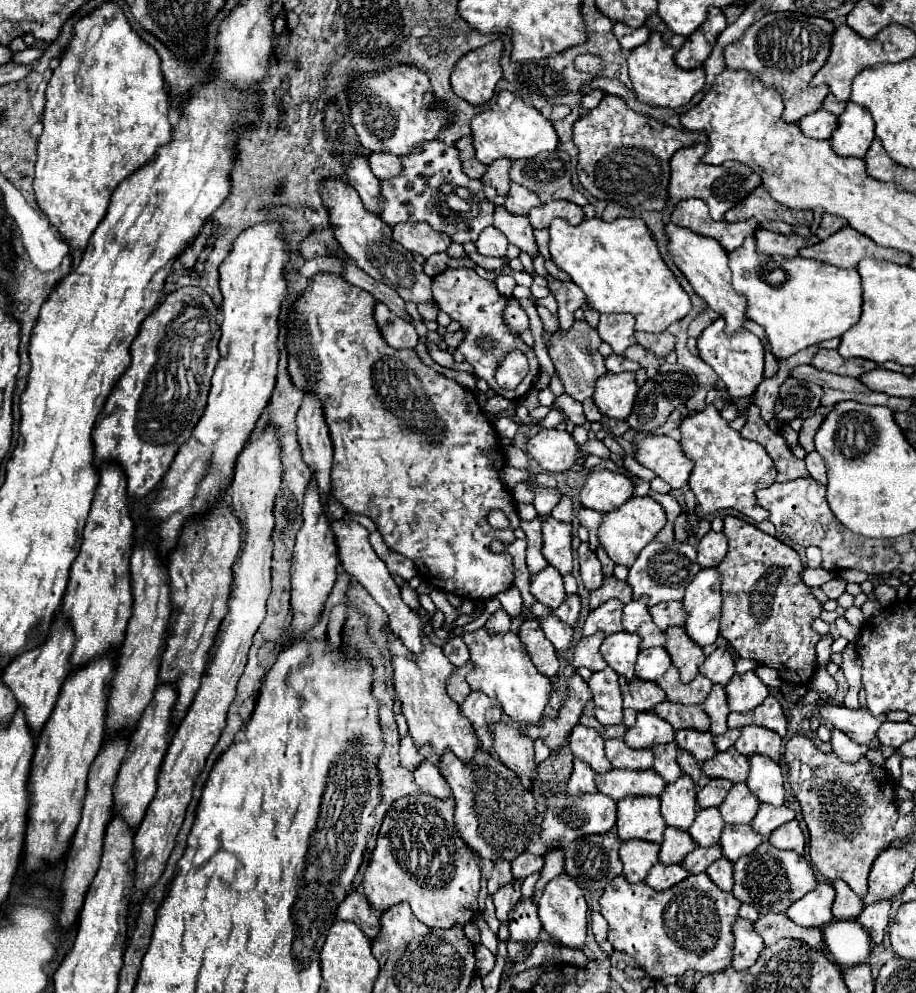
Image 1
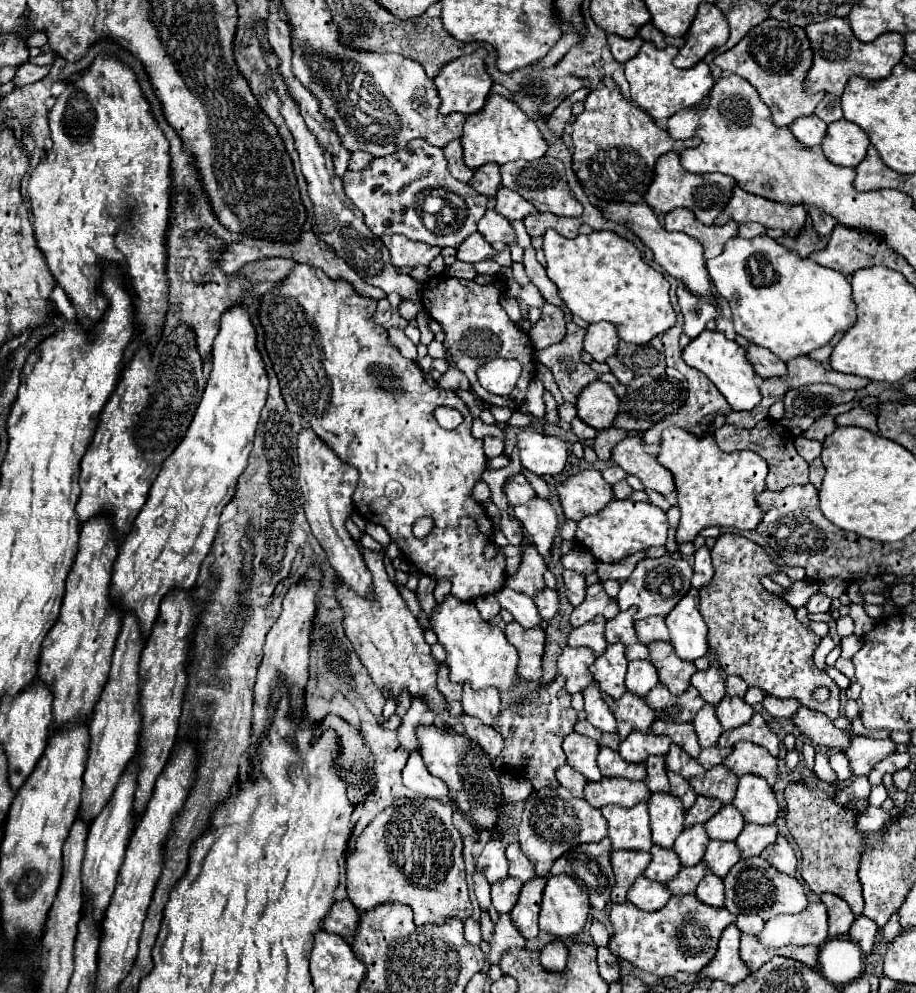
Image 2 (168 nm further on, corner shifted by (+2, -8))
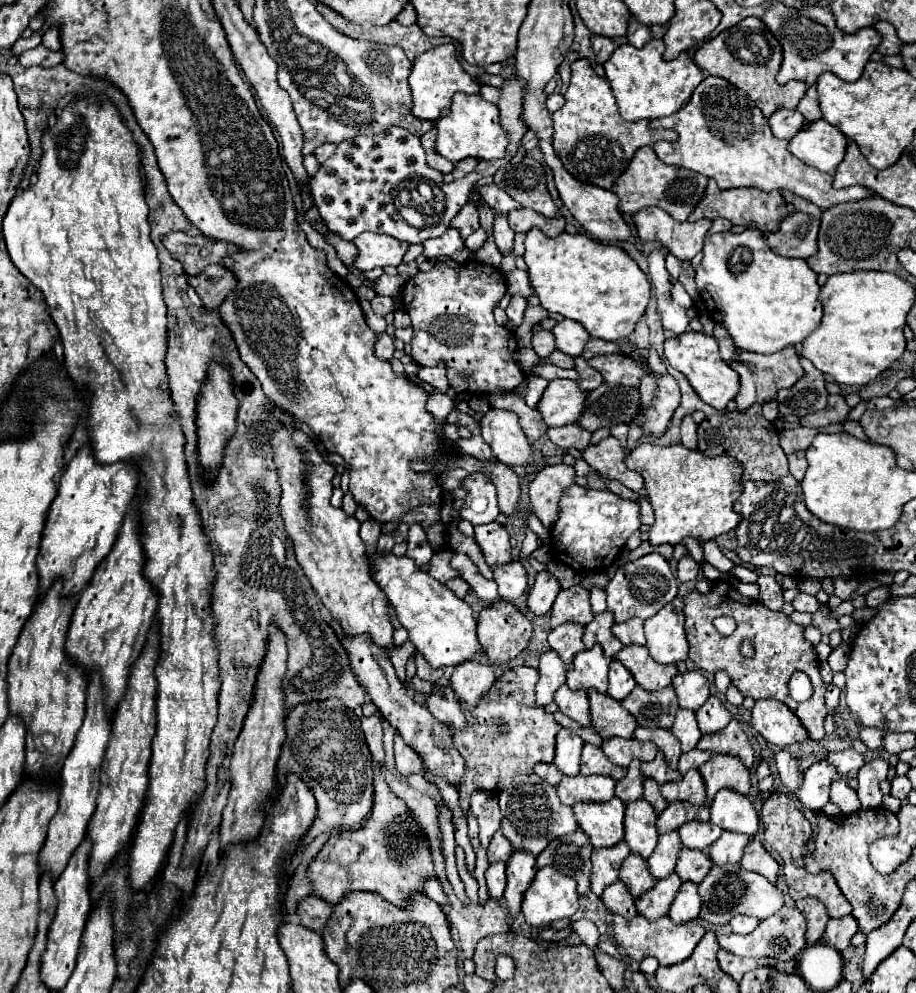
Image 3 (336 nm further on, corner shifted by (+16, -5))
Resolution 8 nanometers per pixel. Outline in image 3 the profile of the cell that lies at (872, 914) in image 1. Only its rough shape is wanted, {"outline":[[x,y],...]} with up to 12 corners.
{"outline":[[852,915],[830,919],[822,941],[838,951],[850,947],[858,931]]}

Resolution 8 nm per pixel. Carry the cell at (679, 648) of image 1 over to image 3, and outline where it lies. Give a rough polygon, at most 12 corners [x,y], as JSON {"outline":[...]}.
{"outline":[[628,645],[618,659],[646,691],[672,683],[676,665],[656,663],[646,645]]}

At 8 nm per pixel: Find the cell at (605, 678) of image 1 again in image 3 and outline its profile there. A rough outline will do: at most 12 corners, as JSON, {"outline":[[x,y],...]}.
{"outline":[[568,685],[556,691],[560,711],[584,727],[590,725],[586,691]]}

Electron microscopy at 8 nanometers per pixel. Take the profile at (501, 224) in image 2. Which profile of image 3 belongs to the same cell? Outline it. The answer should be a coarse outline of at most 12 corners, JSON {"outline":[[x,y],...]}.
{"outline":[[468,203],[450,223],[468,237],[480,229],[480,213]]}

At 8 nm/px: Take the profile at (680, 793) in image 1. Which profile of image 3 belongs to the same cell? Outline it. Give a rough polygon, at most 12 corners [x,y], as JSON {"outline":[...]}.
{"outline":[[646,799],[626,805],[624,839],[648,859],[658,843],[658,813]]}

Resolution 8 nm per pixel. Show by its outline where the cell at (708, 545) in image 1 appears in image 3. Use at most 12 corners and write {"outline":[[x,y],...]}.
{"outline":[[684,555],[678,561],[678,581],[694,581],[700,565]]}

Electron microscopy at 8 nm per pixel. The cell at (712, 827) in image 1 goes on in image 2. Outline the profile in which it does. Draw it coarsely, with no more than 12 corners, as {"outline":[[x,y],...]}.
{"outline":[[702,824],[682,830],[674,852],[682,868],[696,866],[706,850]]}

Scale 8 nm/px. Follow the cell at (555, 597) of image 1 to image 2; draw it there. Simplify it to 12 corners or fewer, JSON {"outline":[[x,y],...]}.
{"outline":[[524,546],[520,568],[506,586],[534,596],[544,588],[546,564],[534,546]]}

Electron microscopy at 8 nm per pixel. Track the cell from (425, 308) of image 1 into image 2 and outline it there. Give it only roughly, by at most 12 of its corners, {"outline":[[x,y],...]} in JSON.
{"outline":[[402,300],[398,312],[402,318],[416,318],[420,304]]}

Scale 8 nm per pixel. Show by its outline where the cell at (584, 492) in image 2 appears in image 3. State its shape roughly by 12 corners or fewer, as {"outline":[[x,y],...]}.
{"outline":[[546,465],[530,483],[544,527],[556,523],[560,495],[576,485],[570,465]]}

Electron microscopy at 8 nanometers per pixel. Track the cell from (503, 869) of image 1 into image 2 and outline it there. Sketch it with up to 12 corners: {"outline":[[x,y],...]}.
{"outline":[[490,838],[476,858],[490,884],[508,876],[506,846]]}

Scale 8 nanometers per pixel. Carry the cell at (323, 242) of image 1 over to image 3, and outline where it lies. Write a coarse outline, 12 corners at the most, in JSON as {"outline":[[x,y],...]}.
{"outline":[[226,265],[188,279],[206,309],[218,309],[238,285]]}

